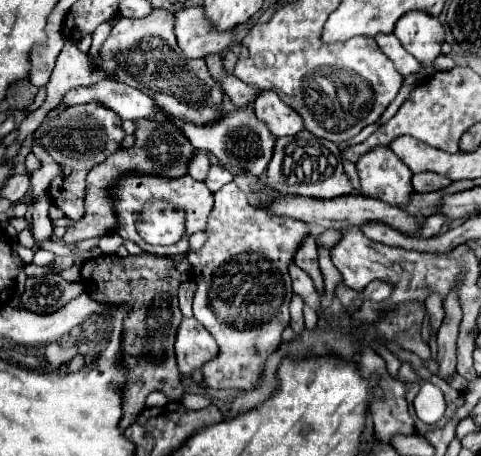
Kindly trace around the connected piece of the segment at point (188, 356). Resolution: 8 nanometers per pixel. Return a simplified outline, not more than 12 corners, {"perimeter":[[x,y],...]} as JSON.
{"perimeter":[[194,317],[176,335],[182,375],[218,355],[214,337]]}

